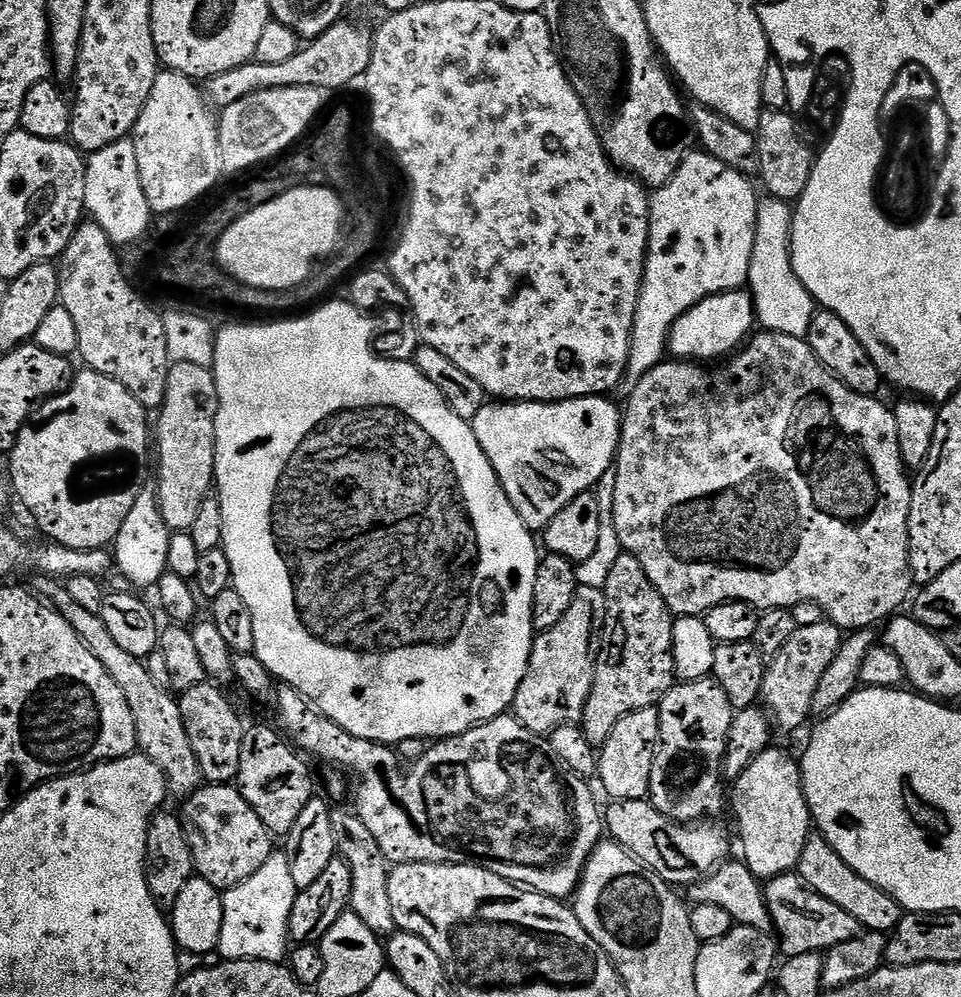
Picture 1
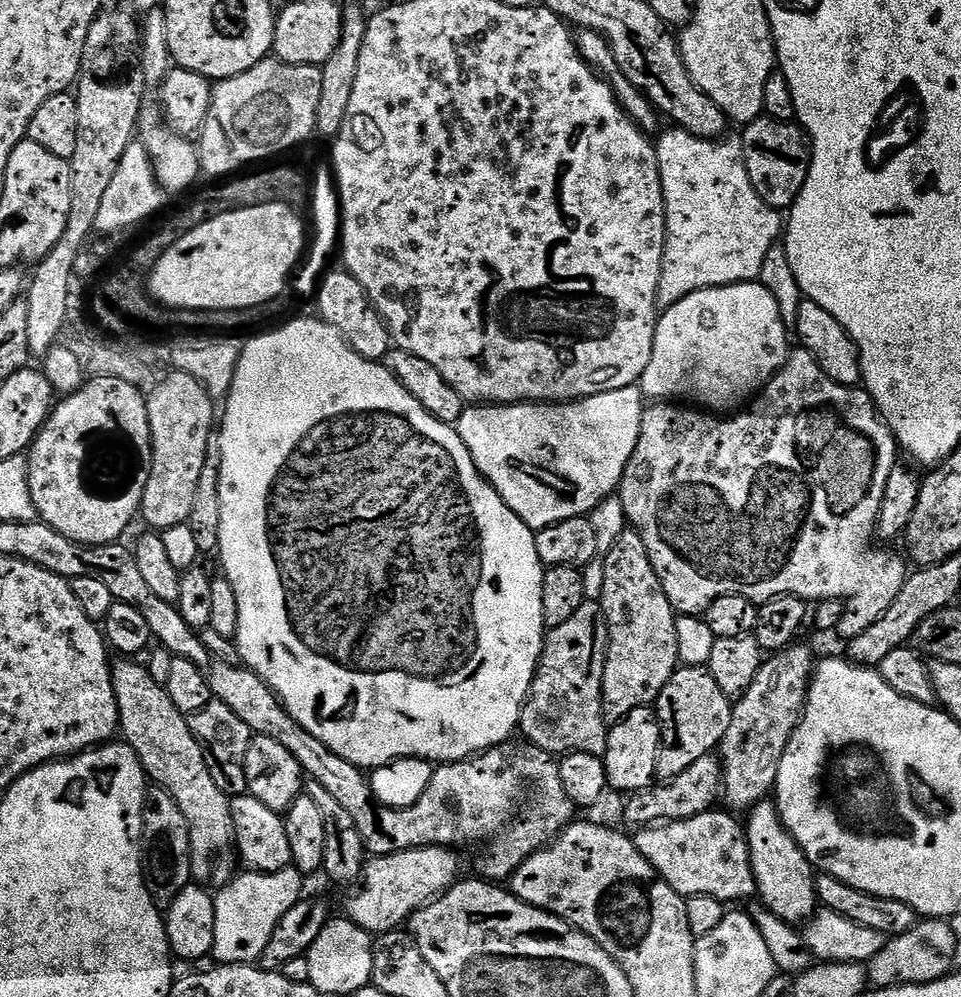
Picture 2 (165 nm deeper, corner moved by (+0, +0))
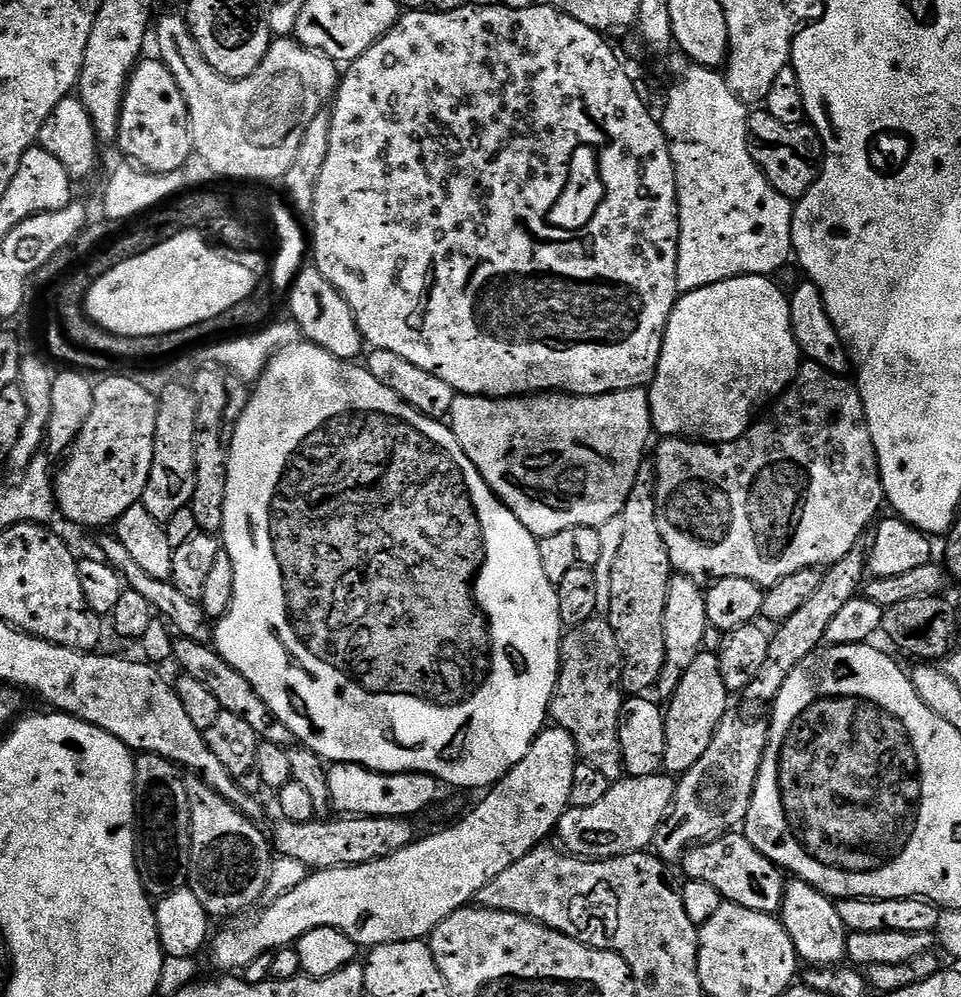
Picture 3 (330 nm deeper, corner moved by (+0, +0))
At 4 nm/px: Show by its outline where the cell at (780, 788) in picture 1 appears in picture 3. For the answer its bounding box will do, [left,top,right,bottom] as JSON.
[778,878,850,966]

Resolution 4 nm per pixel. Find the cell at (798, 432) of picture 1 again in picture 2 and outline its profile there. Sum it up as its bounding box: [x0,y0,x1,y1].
[618,346,910,641]

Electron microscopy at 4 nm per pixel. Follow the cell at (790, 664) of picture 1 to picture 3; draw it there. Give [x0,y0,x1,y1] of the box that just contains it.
[651,714,770,862]

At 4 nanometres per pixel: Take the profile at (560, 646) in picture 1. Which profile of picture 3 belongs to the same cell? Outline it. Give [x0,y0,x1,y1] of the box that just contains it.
[550,618,626,782]

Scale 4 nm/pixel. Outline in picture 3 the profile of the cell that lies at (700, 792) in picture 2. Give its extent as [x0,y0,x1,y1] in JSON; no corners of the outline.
[555,774,677,860]

